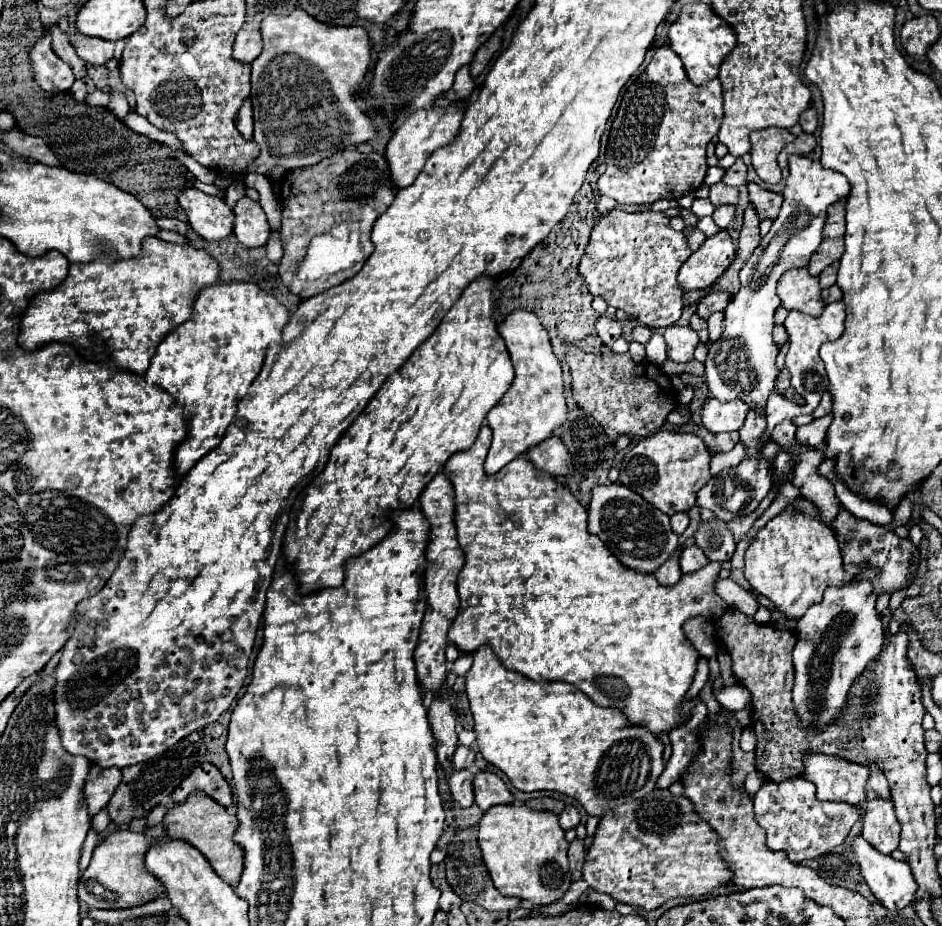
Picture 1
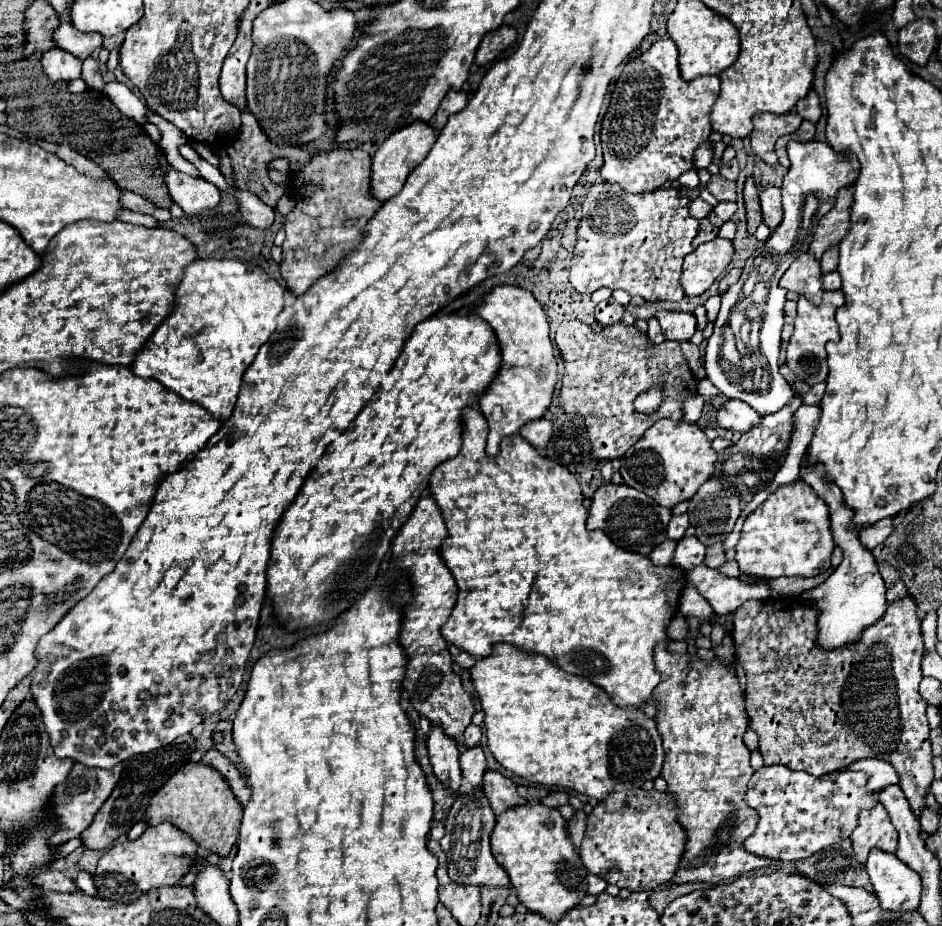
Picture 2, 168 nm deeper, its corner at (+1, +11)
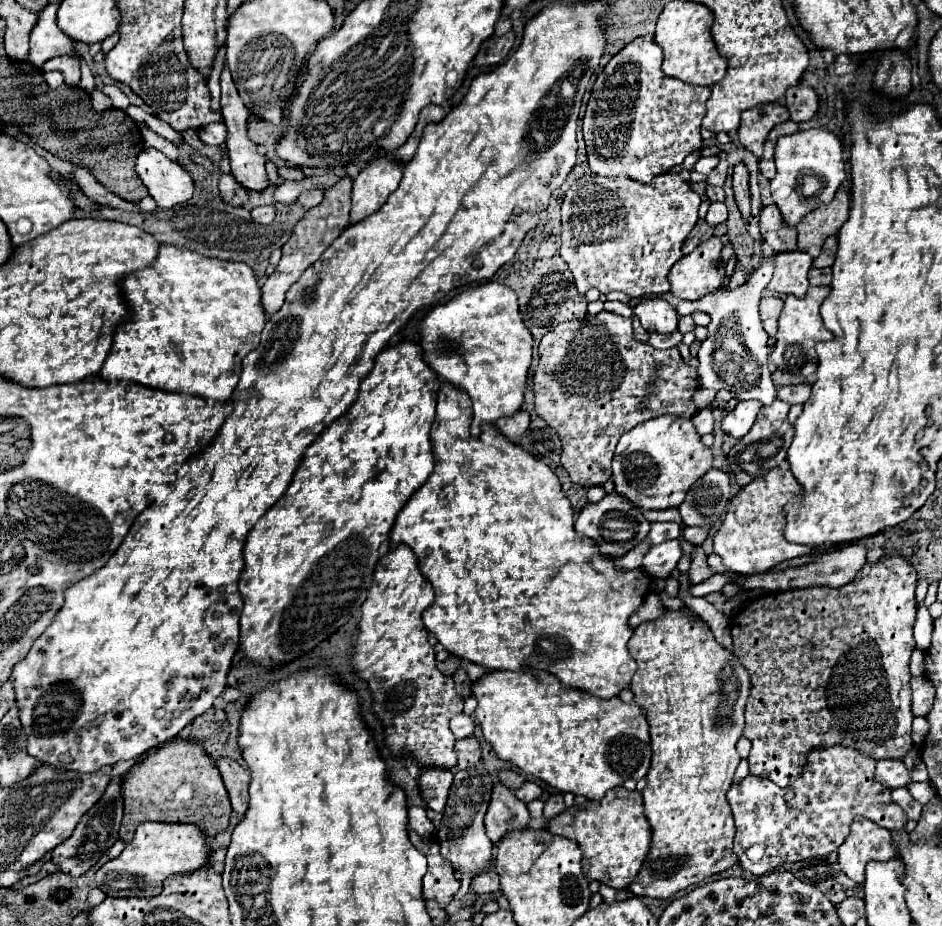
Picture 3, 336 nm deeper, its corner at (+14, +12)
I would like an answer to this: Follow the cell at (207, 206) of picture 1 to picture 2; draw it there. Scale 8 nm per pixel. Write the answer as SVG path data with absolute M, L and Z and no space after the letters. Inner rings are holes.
M170 169L164 175L164 183L172 201L184 213L202 213L206 209L214 209L220 203L220 191L202 177L192 177Z

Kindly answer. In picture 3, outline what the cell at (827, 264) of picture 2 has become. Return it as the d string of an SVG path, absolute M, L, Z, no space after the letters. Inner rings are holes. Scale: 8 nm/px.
M829 236L821 248L821 254L813 260L813 266L815 268L827 268L833 264L835 260L835 250L837 250L837 238L835 236Z

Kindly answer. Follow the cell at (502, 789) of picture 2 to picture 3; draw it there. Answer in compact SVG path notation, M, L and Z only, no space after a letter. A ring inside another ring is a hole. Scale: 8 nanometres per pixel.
M503 784L493 786L489 810L485 814L485 828L491 842L501 840L501 836L513 828L529 826L529 810L517 800L517 796Z

